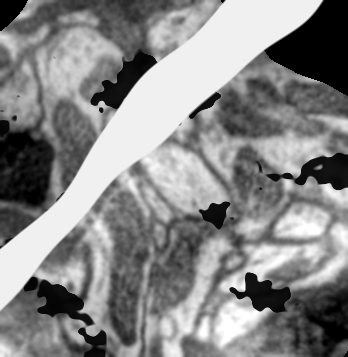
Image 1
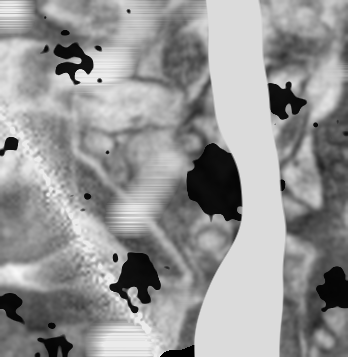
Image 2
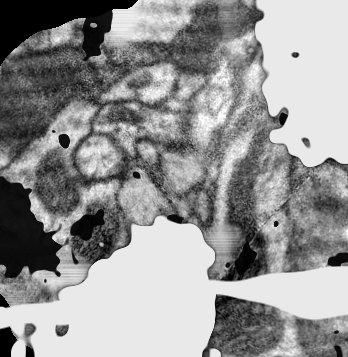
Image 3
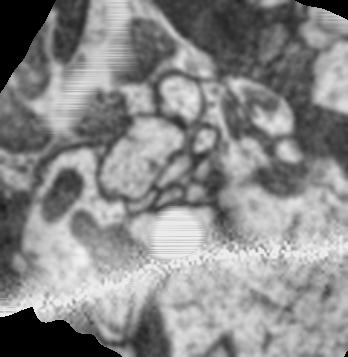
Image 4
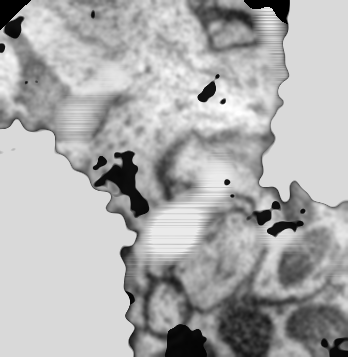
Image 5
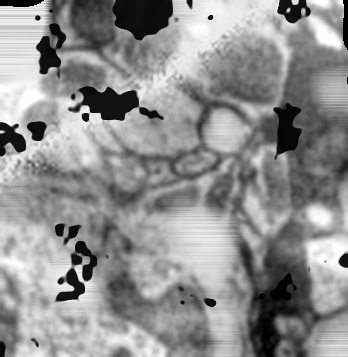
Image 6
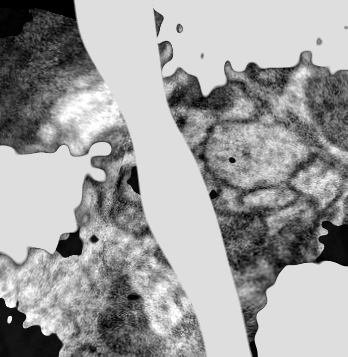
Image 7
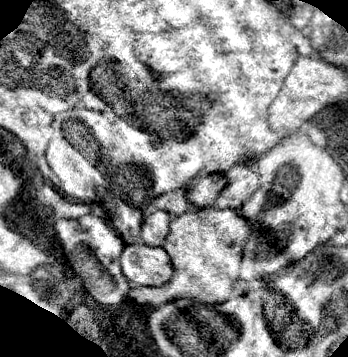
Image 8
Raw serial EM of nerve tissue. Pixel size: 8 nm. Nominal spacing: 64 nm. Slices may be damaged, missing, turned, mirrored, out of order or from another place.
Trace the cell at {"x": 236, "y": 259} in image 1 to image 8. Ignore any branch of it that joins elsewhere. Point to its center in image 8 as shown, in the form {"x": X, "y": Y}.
{"x": 154, "y": 229}

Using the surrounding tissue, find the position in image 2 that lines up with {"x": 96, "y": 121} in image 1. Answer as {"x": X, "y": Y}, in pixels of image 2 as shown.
{"x": 50, "y": 113}

